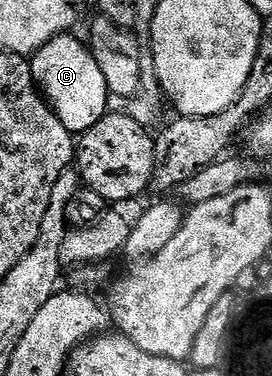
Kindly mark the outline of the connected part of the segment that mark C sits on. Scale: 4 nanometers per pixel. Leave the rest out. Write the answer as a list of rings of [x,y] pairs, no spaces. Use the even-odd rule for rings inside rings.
[[[65,34],[55,36],[46,46],[39,48],[31,57],[32,78],[37,88],[40,89],[45,100],[52,106],[52,111],[66,126],[66,130],[73,134],[82,134],[90,130],[90,126],[97,124],[103,116],[109,111],[110,93],[106,86],[106,77],[102,75],[102,69],[99,68],[98,62],[94,62],[94,54],[87,43],[84,44],[76,34]]]

